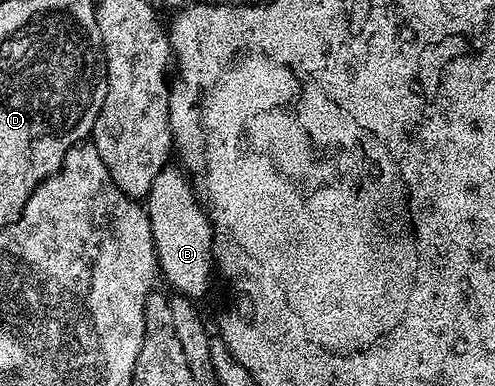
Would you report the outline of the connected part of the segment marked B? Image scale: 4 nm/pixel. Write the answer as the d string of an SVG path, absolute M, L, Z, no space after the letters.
M167 165L161 170L159 177L155 177L147 196L147 210L160 274L174 287L172 289L174 292L184 295L187 299L201 301L209 291L209 278L215 275L213 227L209 224L209 216L201 200L197 198L190 176L180 166Z

